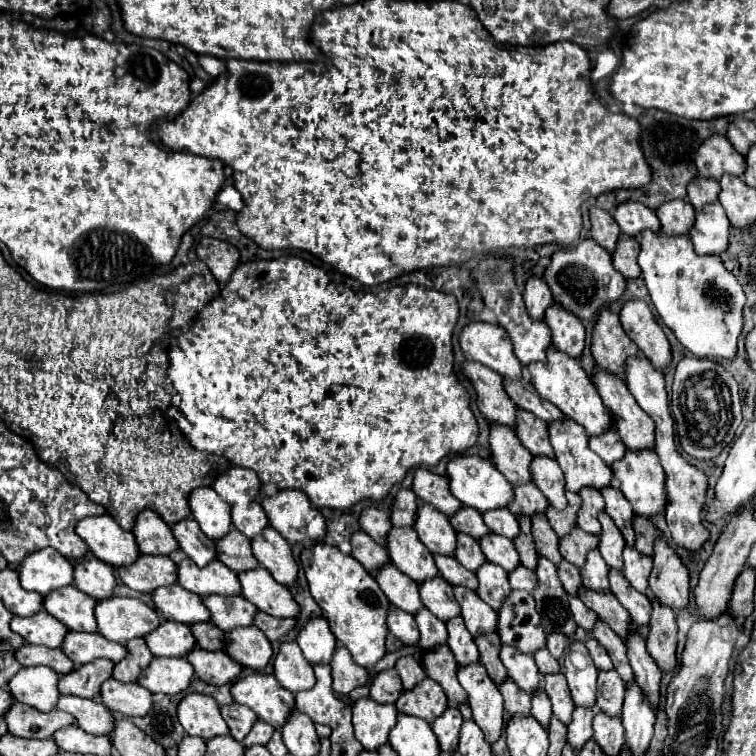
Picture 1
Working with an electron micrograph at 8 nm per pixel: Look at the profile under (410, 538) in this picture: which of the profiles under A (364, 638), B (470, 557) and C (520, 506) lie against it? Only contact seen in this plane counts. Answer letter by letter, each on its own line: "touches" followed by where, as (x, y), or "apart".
A: apart
B: apart
C: apart

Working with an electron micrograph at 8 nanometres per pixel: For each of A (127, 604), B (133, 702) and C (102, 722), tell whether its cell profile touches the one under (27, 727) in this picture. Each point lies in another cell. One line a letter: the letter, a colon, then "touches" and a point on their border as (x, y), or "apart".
A: apart
B: apart
C: touches (68, 713)

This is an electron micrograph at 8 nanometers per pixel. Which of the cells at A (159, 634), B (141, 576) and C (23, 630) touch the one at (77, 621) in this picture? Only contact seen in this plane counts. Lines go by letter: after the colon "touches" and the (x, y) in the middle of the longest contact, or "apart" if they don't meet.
A: apart
B: apart
C: touches (55, 618)

